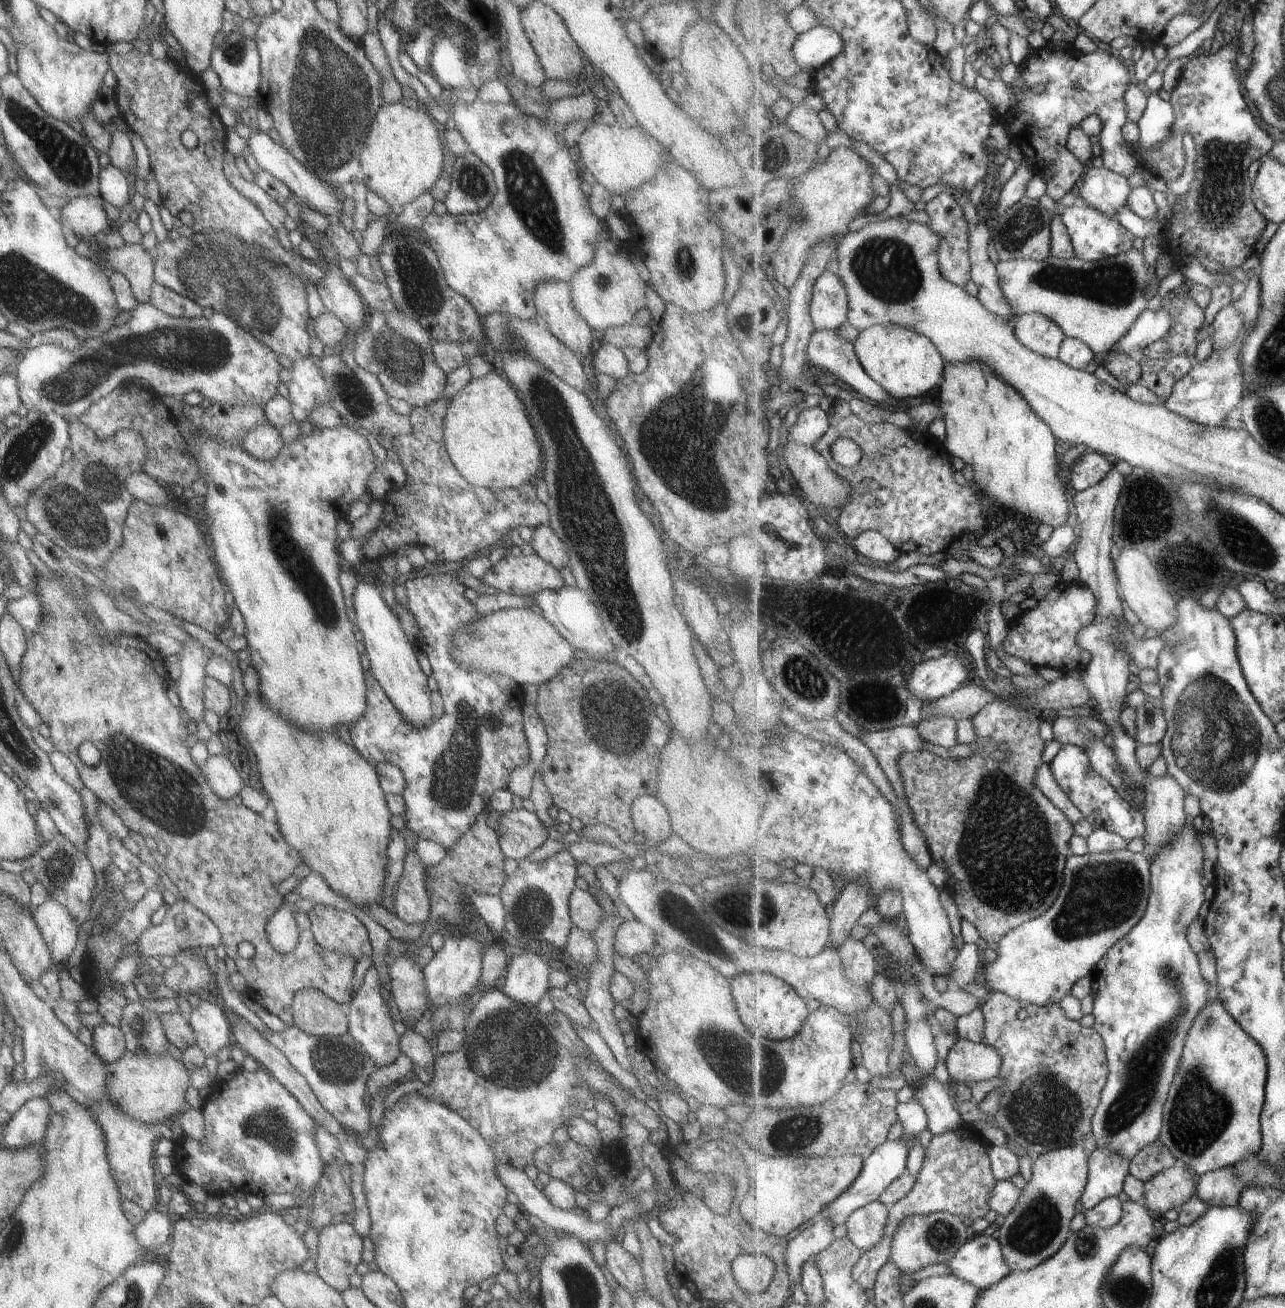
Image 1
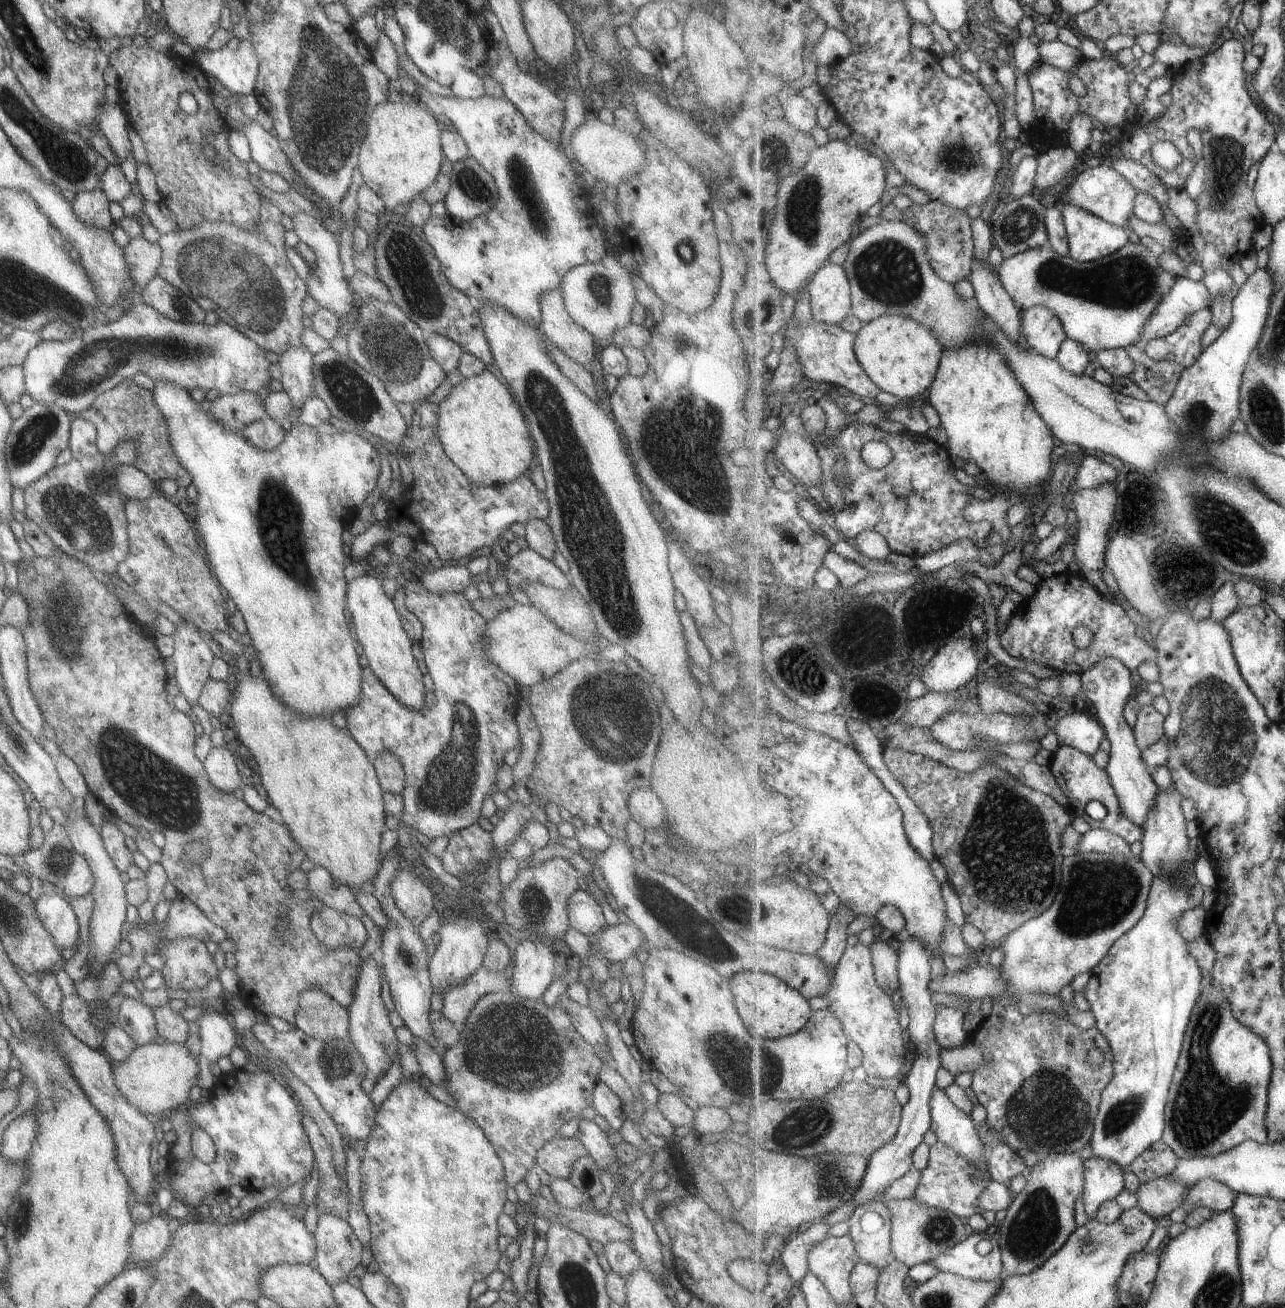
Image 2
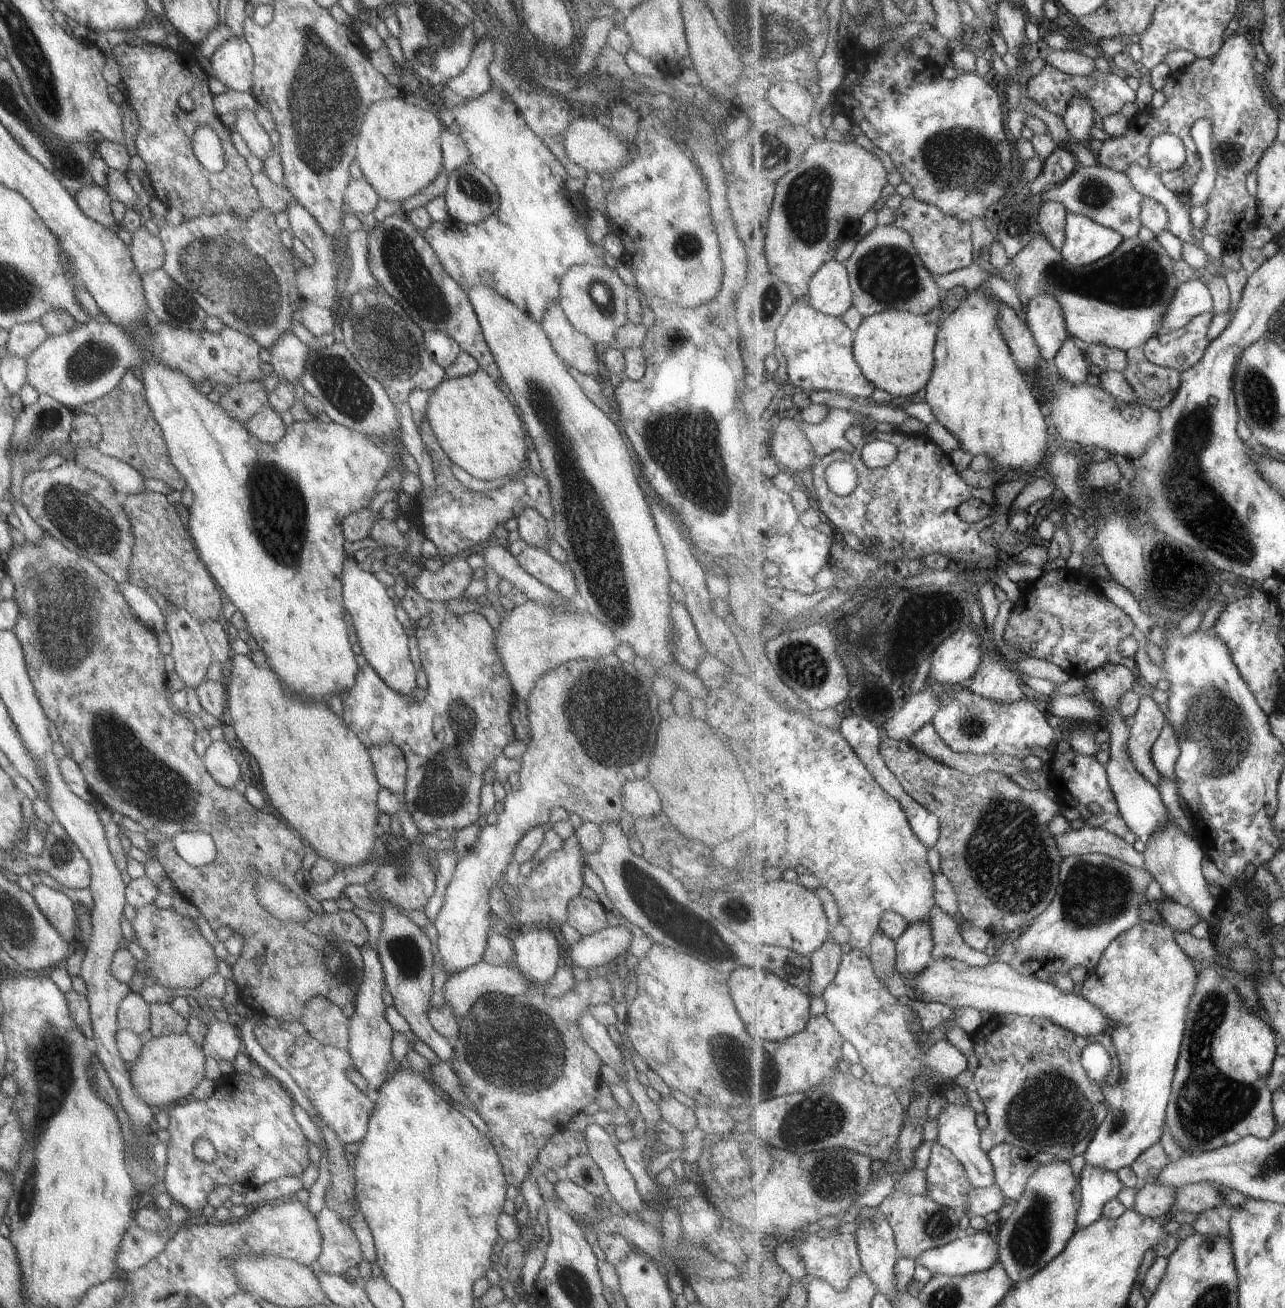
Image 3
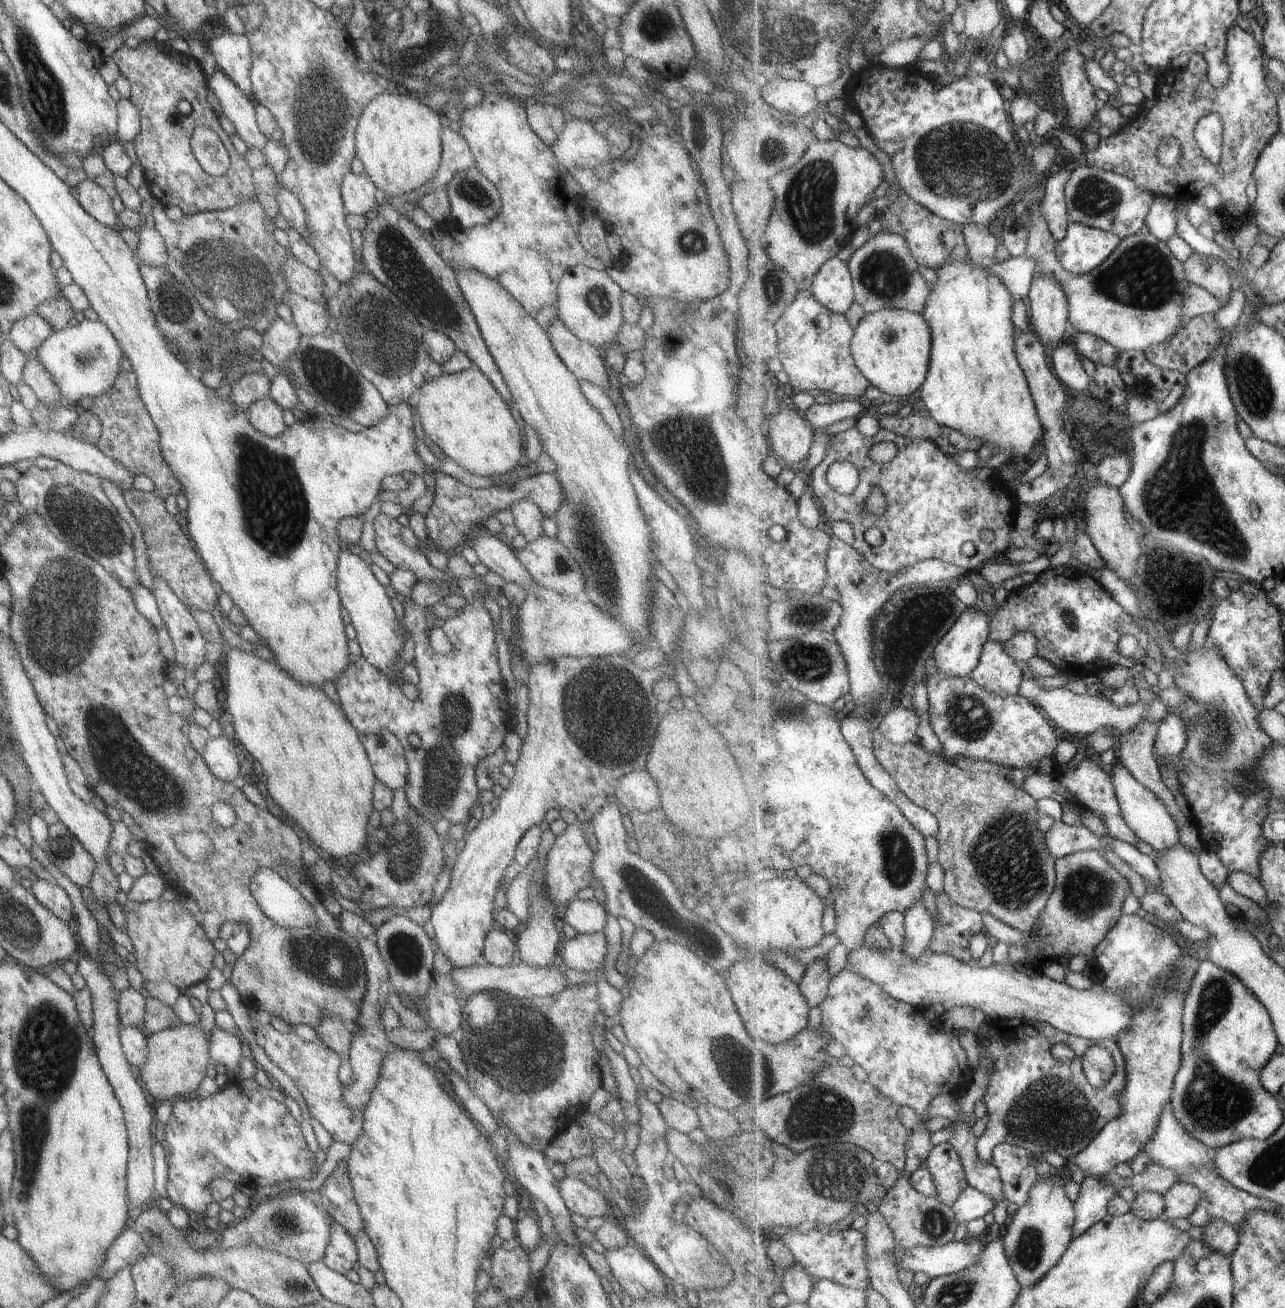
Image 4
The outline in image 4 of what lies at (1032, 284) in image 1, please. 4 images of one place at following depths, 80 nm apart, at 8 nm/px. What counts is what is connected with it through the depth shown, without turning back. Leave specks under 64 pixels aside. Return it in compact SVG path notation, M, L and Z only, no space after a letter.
M1033 206L1030 215L1032 216L1031 232L1025 255L1036 262L1034 278L1051 275L1062 284L1064 291L1068 294L1069 326L1072 329L1102 338L1120 351L1144 351L1146 348L1172 339L1176 332L1181 332L1185 324L1184 300L1187 299L1188 286L1191 284L1187 280L1184 263L1179 262L1173 256L1173 252L1169 250L1169 246L1164 241L1151 234L1131 235L1122 239L1120 246L1104 263L1089 272L1076 275L1065 269L1061 259L1058 258L1056 253L1058 243L1049 230L1040 206Z

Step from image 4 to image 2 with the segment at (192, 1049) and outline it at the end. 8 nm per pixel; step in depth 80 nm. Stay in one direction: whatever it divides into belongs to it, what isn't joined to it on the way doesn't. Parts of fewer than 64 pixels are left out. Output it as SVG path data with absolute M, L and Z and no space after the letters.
M155 1040L133 1047L124 1061L111 1065L117 1092L138 1113L159 1119L188 1100L188 1090L195 1085L198 1069L197 1060L184 1045Z

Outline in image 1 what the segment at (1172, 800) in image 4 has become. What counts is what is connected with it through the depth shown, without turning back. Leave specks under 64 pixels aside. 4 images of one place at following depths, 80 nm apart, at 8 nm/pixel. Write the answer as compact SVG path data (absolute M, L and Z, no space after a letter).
M1146 699L1145 702L1136 708L1138 720L1138 737L1136 740L1141 746L1156 745L1162 741L1168 729L1168 720L1164 710L1158 708Z

